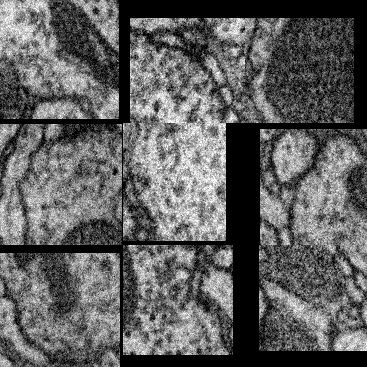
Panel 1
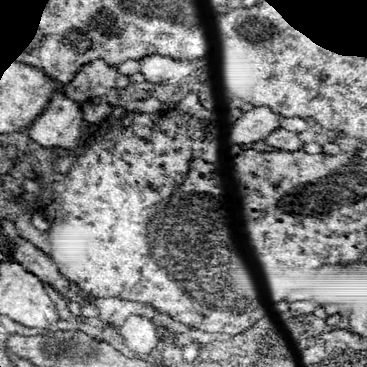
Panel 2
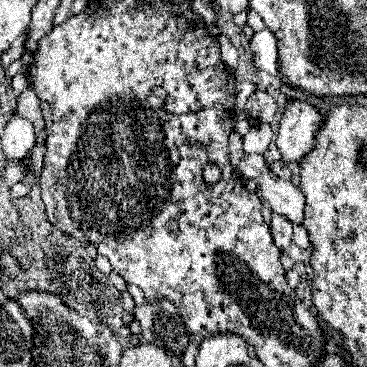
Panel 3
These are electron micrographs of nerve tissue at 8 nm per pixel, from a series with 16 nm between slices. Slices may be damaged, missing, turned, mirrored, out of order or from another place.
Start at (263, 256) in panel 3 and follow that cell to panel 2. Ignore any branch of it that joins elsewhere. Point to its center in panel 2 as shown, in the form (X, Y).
(164, 208)

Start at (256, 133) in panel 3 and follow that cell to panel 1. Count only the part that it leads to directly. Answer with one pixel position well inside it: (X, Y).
(224, 257)

